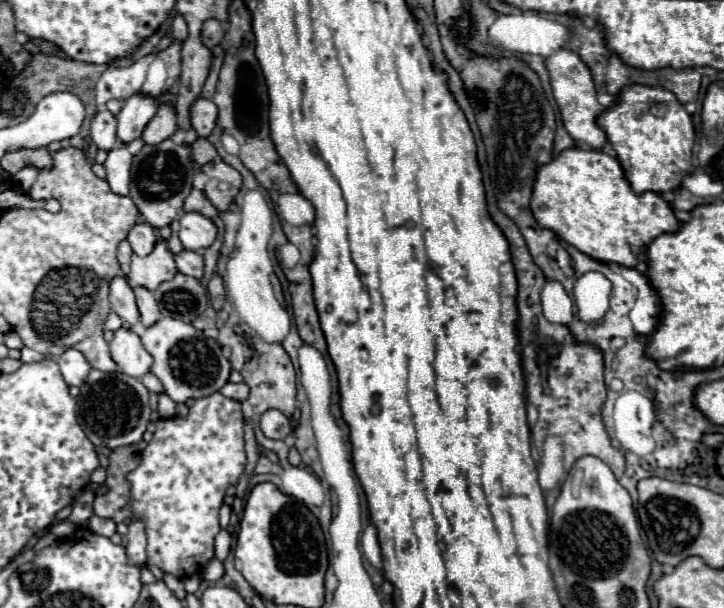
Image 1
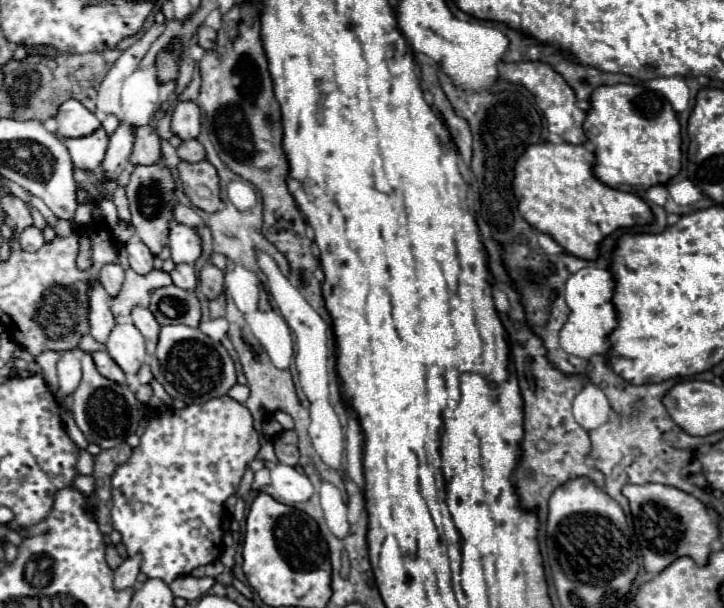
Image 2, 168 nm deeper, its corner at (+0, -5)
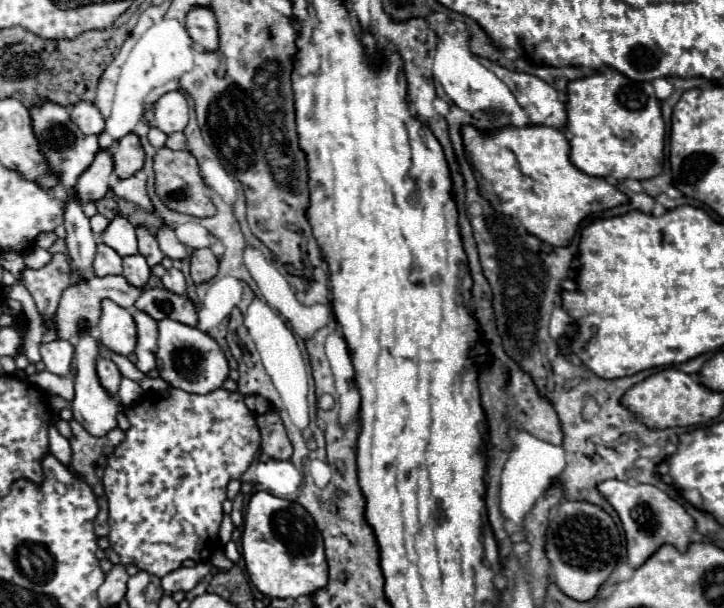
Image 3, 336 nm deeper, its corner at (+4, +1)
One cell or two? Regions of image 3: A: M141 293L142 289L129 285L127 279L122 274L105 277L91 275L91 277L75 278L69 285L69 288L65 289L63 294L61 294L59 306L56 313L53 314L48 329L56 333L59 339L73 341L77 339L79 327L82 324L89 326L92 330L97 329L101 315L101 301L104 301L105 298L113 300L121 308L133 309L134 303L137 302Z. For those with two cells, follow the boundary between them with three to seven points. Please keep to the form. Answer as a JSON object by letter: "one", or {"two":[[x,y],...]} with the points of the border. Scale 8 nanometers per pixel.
{"A":"one"}

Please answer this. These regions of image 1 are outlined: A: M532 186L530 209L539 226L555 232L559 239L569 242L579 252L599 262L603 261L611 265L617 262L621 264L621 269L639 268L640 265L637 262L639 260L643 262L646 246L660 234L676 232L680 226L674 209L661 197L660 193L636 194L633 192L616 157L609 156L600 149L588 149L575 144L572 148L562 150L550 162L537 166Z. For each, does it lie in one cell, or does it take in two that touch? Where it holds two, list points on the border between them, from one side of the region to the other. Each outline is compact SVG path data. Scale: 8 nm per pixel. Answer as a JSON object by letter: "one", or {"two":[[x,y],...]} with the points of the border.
{"A":"one"}

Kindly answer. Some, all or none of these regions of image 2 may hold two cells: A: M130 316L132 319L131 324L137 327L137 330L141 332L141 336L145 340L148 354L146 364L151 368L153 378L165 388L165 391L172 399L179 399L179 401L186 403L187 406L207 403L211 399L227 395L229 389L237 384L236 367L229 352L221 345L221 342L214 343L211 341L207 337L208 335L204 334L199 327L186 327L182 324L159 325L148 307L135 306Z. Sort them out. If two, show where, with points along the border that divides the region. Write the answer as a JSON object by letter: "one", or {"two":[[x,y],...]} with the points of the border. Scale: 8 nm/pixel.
{"A":{"two":[[161,325],[154,350],[148,355]]}}

